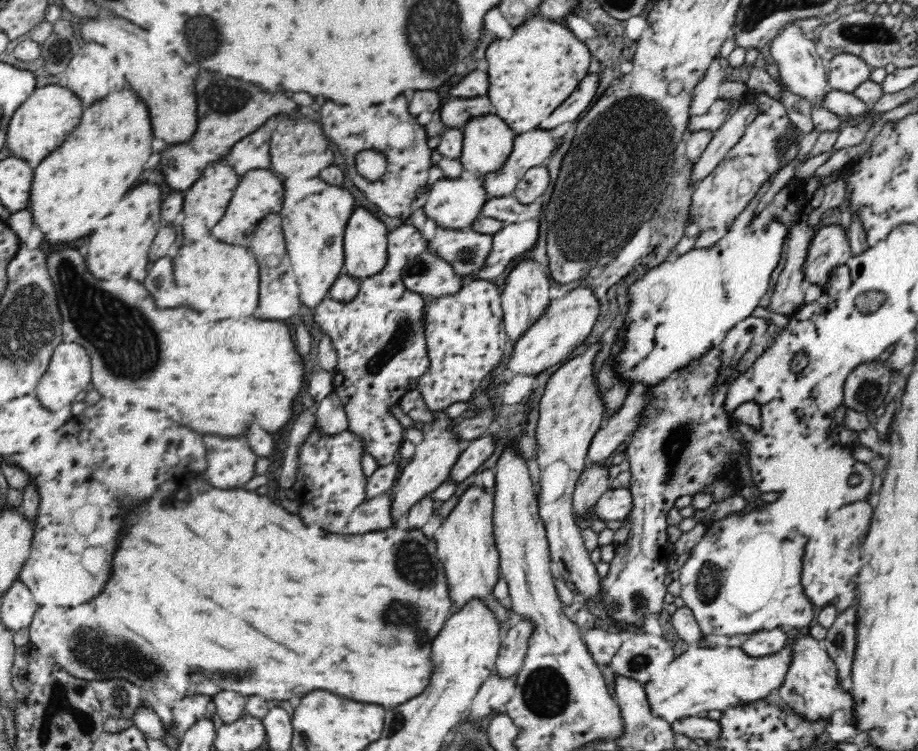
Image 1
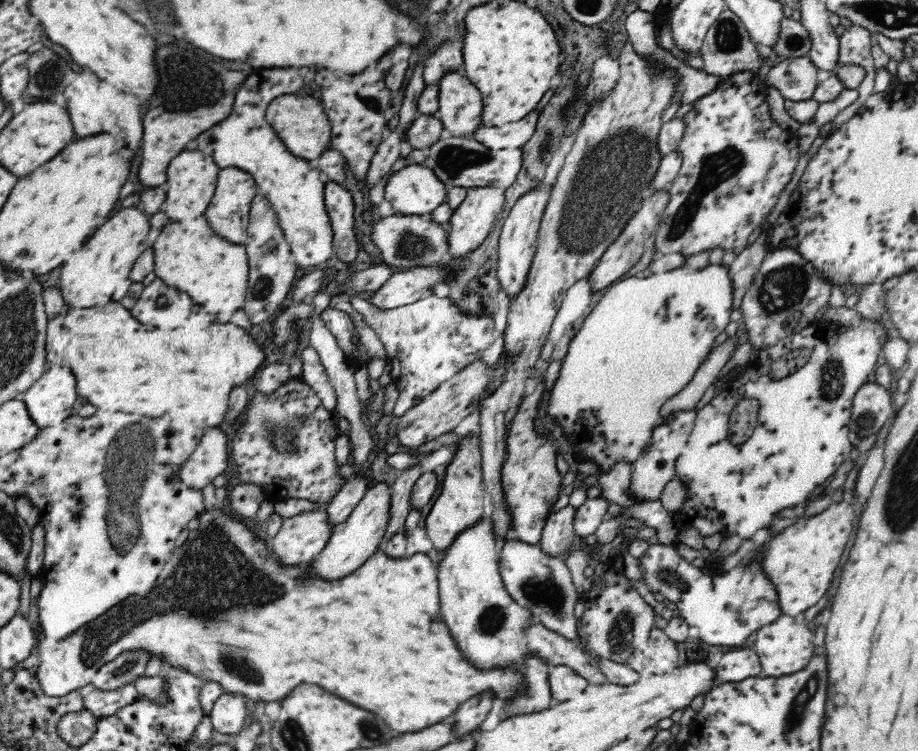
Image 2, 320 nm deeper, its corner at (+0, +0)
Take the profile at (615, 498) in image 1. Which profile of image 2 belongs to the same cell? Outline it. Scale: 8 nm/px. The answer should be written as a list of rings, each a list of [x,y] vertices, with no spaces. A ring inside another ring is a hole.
[[[602,496],[586,499],[572,516],[572,529],[576,538],[584,538],[594,534],[602,524],[604,514],[608,510],[608,501]]]

